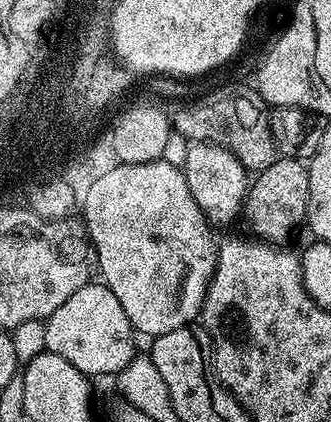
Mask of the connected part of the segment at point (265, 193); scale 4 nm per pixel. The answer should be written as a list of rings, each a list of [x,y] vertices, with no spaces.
[[[279,157],[267,169],[256,172],[257,179],[248,184],[243,216],[249,222],[254,236],[278,245],[286,242],[285,238],[304,224],[309,209],[309,169],[302,160]]]

